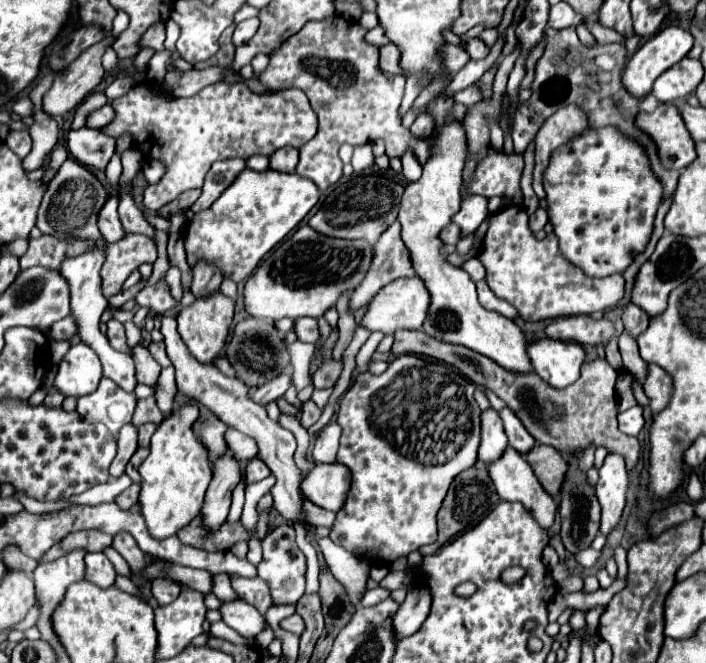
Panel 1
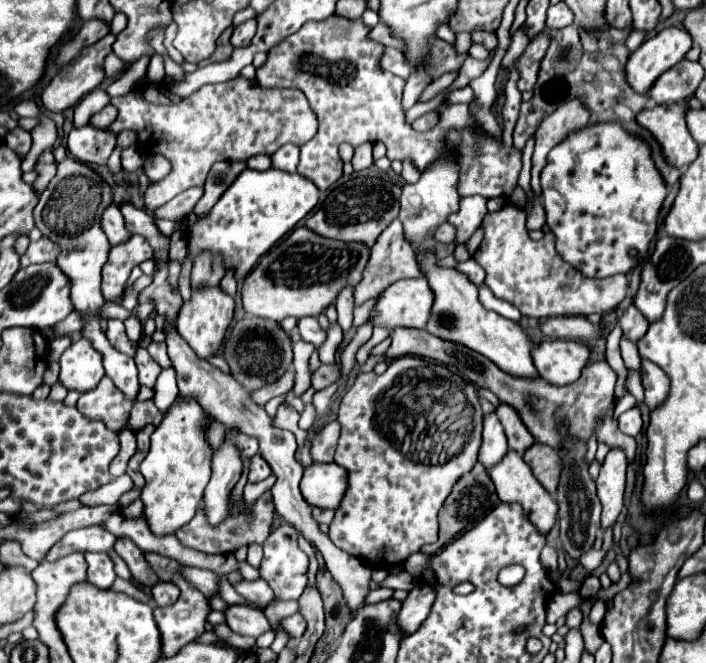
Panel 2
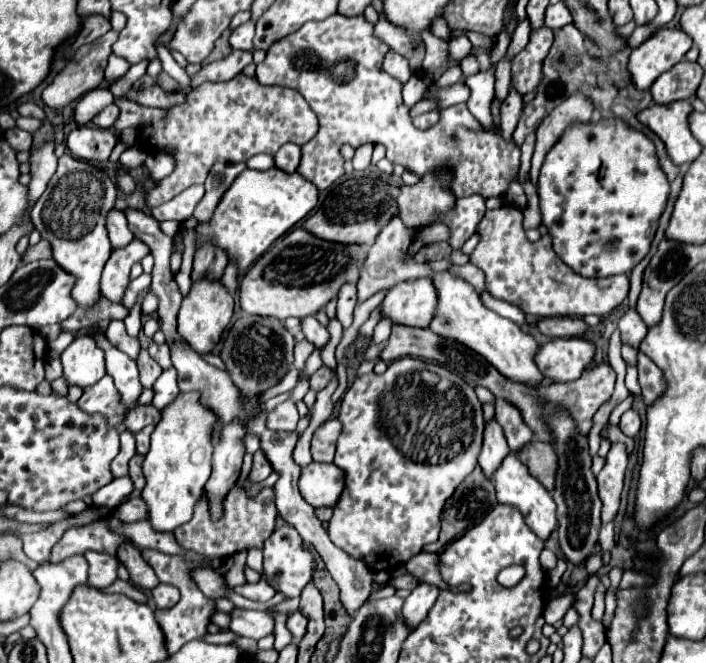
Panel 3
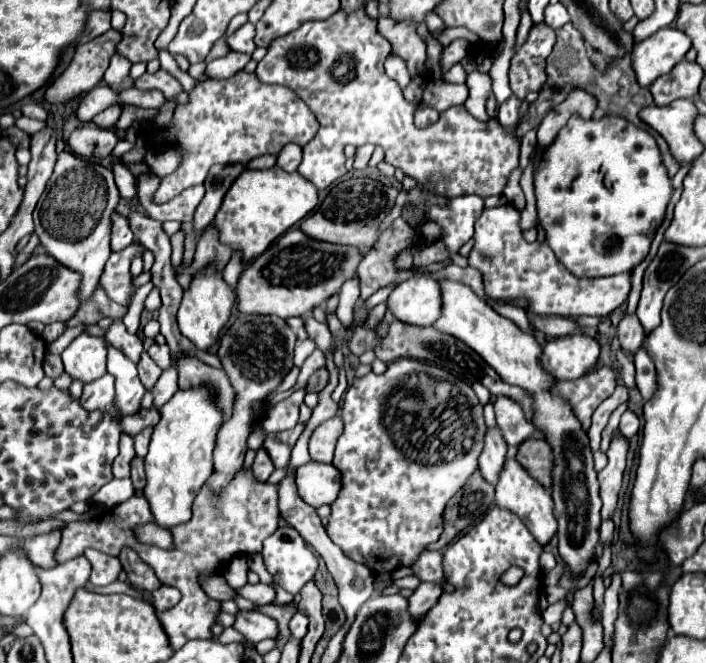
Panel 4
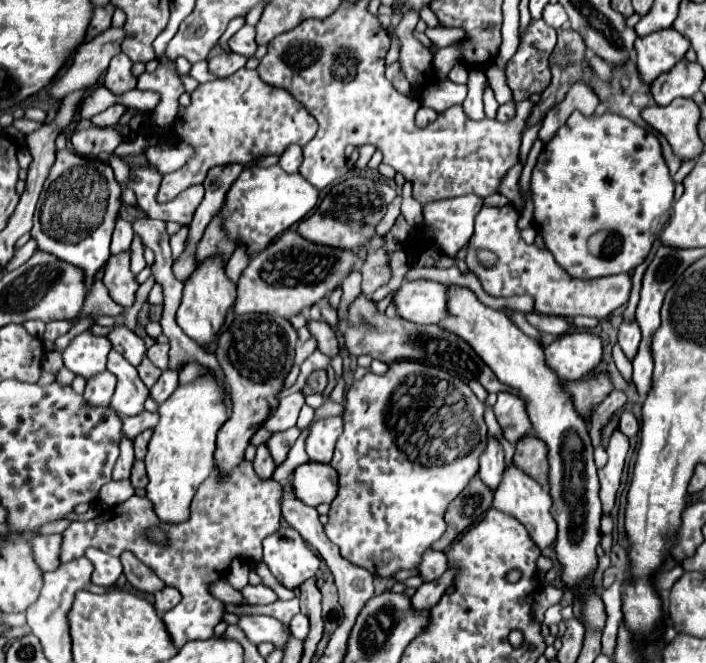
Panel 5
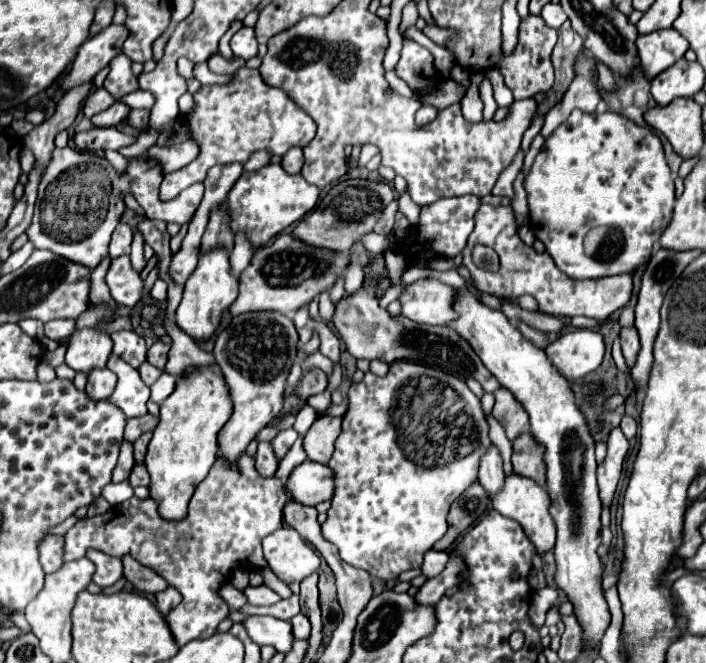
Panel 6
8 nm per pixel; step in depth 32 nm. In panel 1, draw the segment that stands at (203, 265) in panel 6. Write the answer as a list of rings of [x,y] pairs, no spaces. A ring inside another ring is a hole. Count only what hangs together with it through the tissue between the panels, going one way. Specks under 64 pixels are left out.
[[[216,292],[208,298],[196,300],[192,306],[184,308],[178,314],[178,318],[176,318],[178,320],[178,332],[184,340],[184,344],[188,346],[188,350],[192,352],[192,356],[200,364],[214,364],[214,360],[220,356],[220,352],[228,340],[232,314],[234,314],[234,300],[230,300],[228,296],[224,296],[220,292]]]

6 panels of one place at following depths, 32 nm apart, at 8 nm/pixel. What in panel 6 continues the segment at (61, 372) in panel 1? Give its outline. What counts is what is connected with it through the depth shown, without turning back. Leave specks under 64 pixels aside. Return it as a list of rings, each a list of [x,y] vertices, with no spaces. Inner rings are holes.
[[[84,328],[70,338],[66,350],[66,364],[72,370],[84,372],[88,376],[96,368],[106,368],[110,352],[112,340],[108,334],[96,332],[94,328]]]

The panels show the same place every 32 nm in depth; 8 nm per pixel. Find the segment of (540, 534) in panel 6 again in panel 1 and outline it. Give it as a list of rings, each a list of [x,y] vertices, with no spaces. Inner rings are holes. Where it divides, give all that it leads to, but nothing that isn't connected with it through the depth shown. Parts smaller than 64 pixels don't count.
[[[506,446],[504,454],[492,462],[492,466],[488,466],[488,472],[490,472],[490,478],[496,486],[496,492],[500,494],[502,500],[508,500],[508,502],[522,502],[524,508],[528,508],[532,512],[532,516],[536,518],[536,522],[544,528],[550,528],[552,522],[554,522],[554,514],[556,514],[556,502],[554,498],[544,492],[544,488],[540,488],[540,482],[536,480],[534,472],[532,472],[532,466],[526,464],[524,456],[520,452],[516,452],[512,446]]]

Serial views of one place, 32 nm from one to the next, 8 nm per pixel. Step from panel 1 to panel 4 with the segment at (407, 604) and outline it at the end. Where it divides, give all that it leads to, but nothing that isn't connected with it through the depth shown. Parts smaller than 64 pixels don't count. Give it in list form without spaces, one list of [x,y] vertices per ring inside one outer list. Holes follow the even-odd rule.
[[[422,582],[414,592],[412,596],[408,598],[408,614],[412,616],[412,620],[422,620],[428,610],[436,604],[436,600],[440,598],[442,594],[442,586],[438,584],[426,584]]]

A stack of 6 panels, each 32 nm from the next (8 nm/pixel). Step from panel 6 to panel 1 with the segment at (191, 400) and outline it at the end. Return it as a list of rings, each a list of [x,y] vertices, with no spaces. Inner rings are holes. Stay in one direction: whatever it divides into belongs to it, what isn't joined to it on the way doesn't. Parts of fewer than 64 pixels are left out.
[[[184,406],[176,408],[172,416],[164,418],[152,436],[148,458],[138,468],[142,476],[138,496],[140,514],[144,516],[148,534],[154,540],[176,536],[200,514],[200,508],[204,504],[204,494],[212,480],[212,468],[208,462],[208,452],[202,448],[202,444],[198,444],[192,432],[196,416],[196,406]]]

